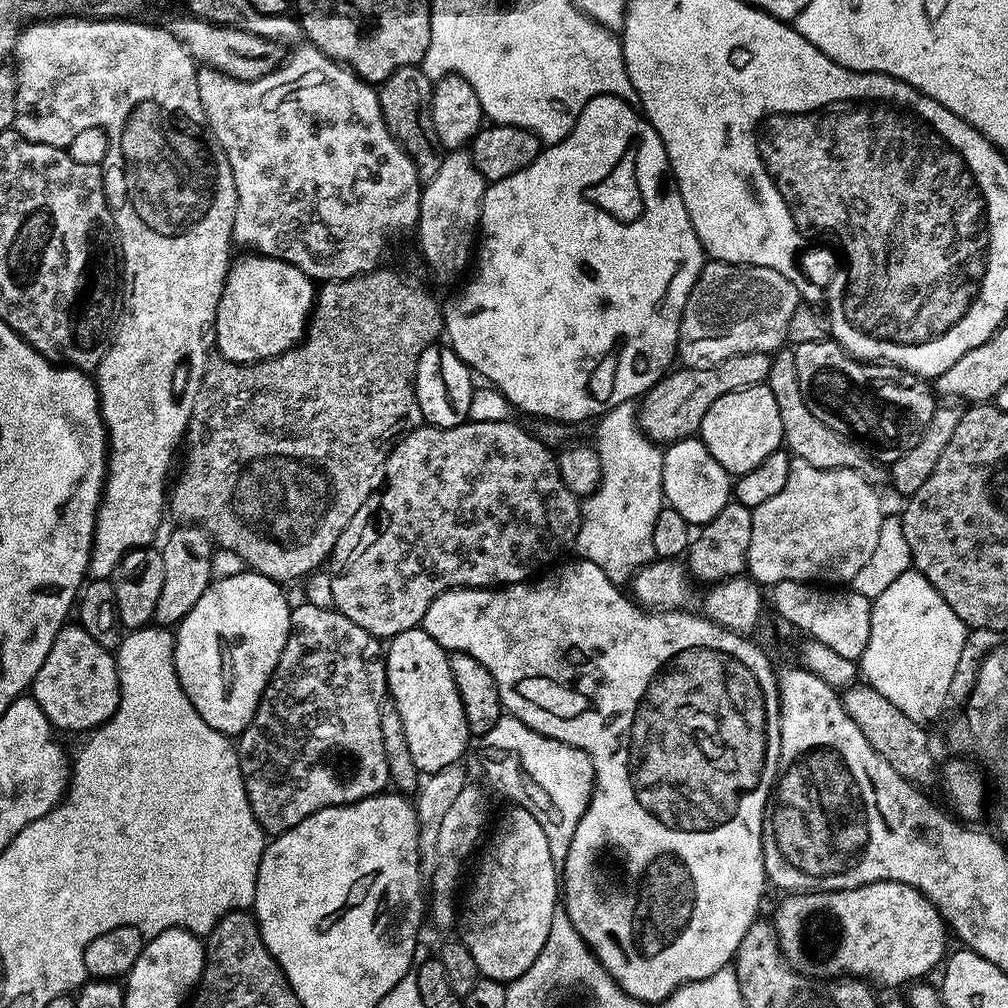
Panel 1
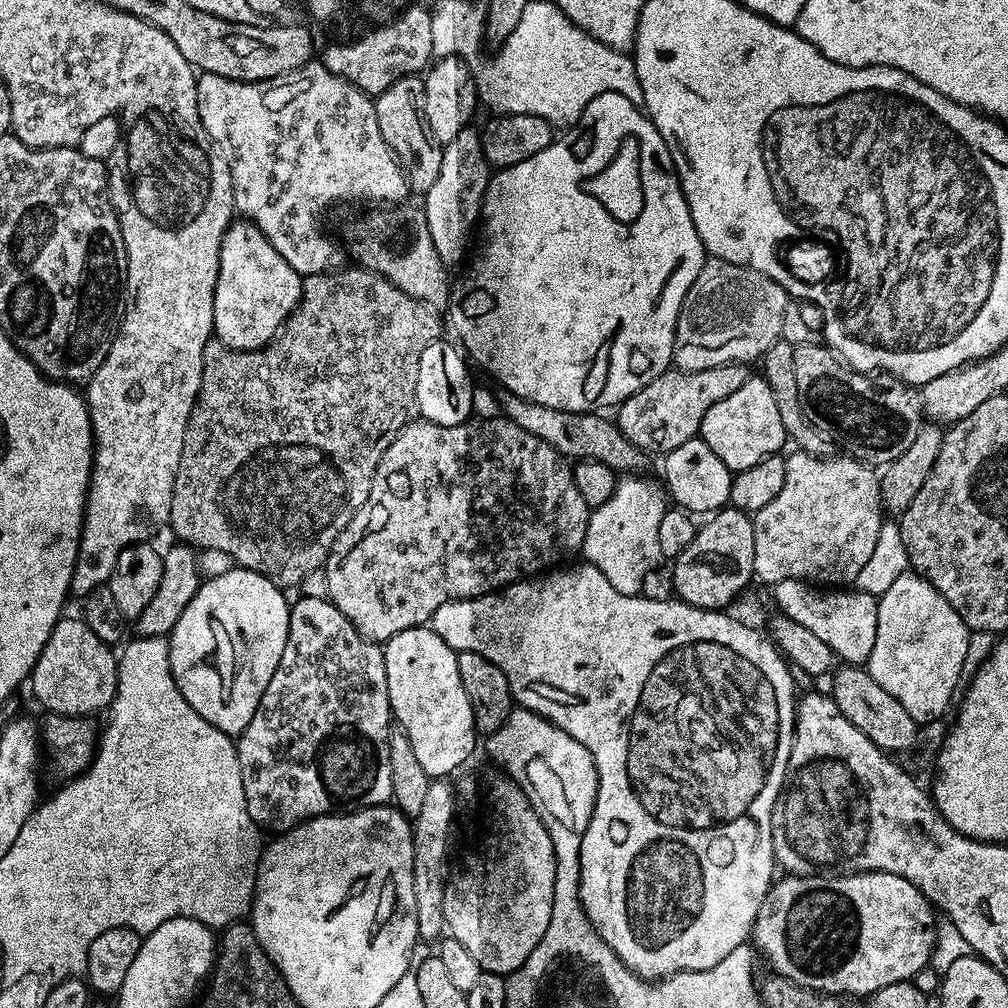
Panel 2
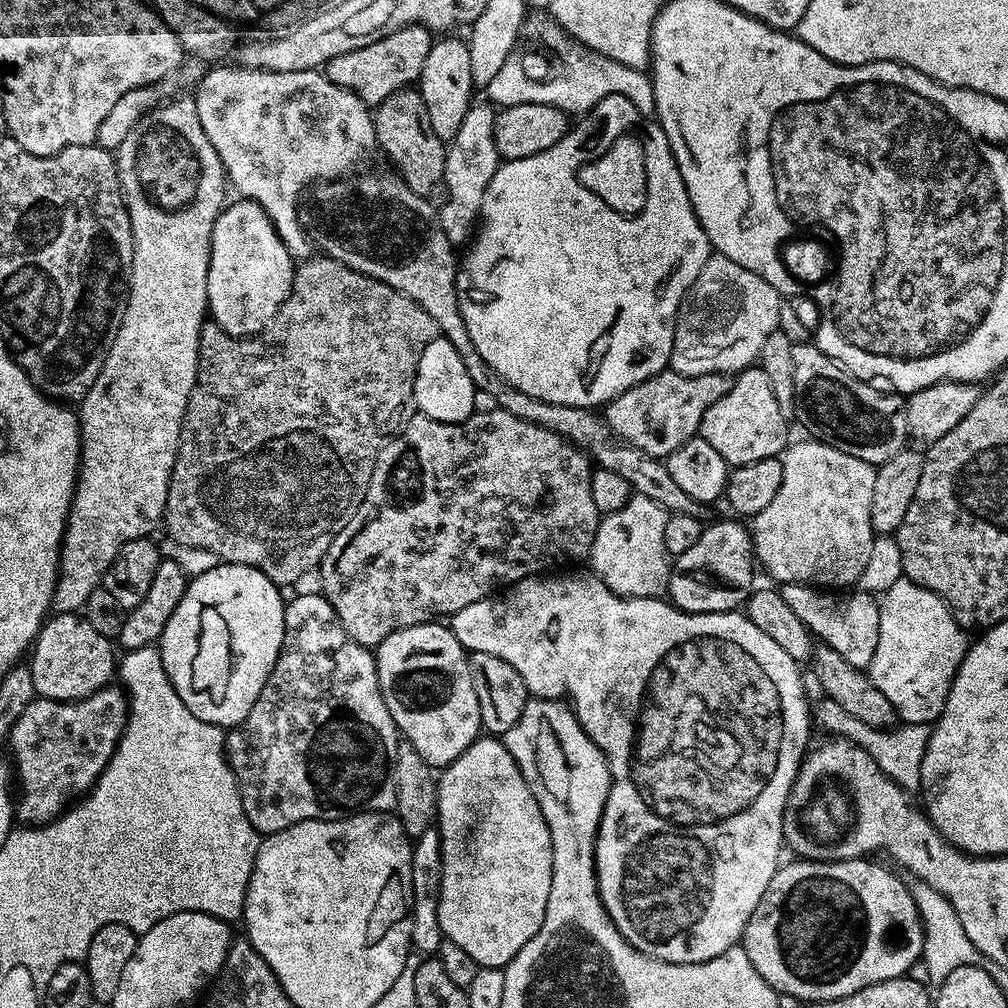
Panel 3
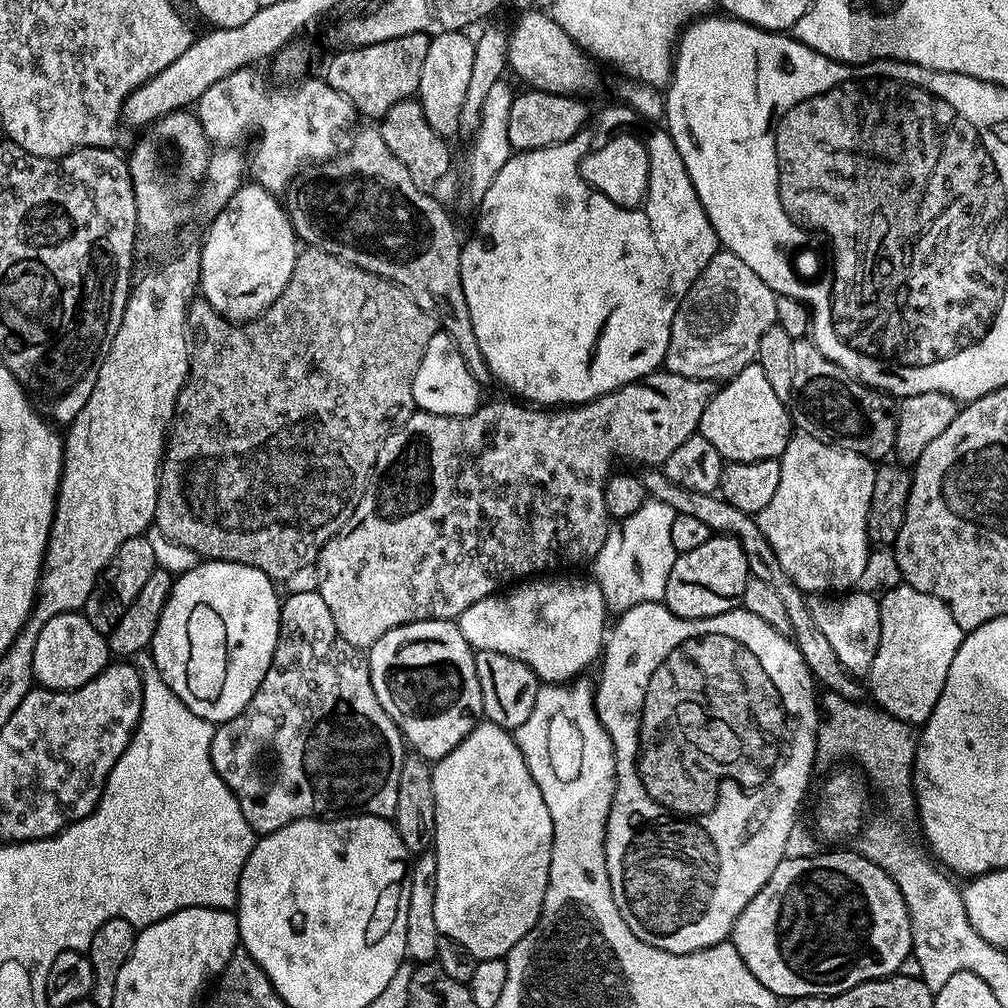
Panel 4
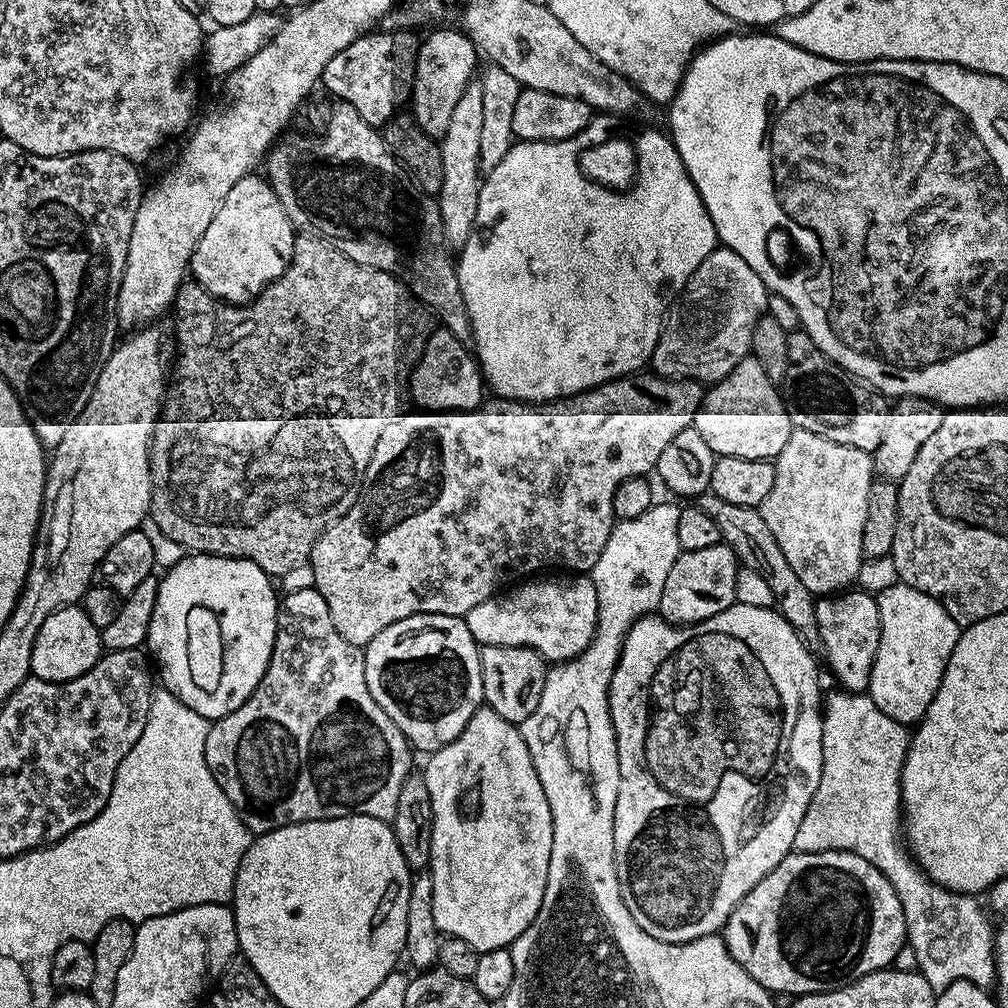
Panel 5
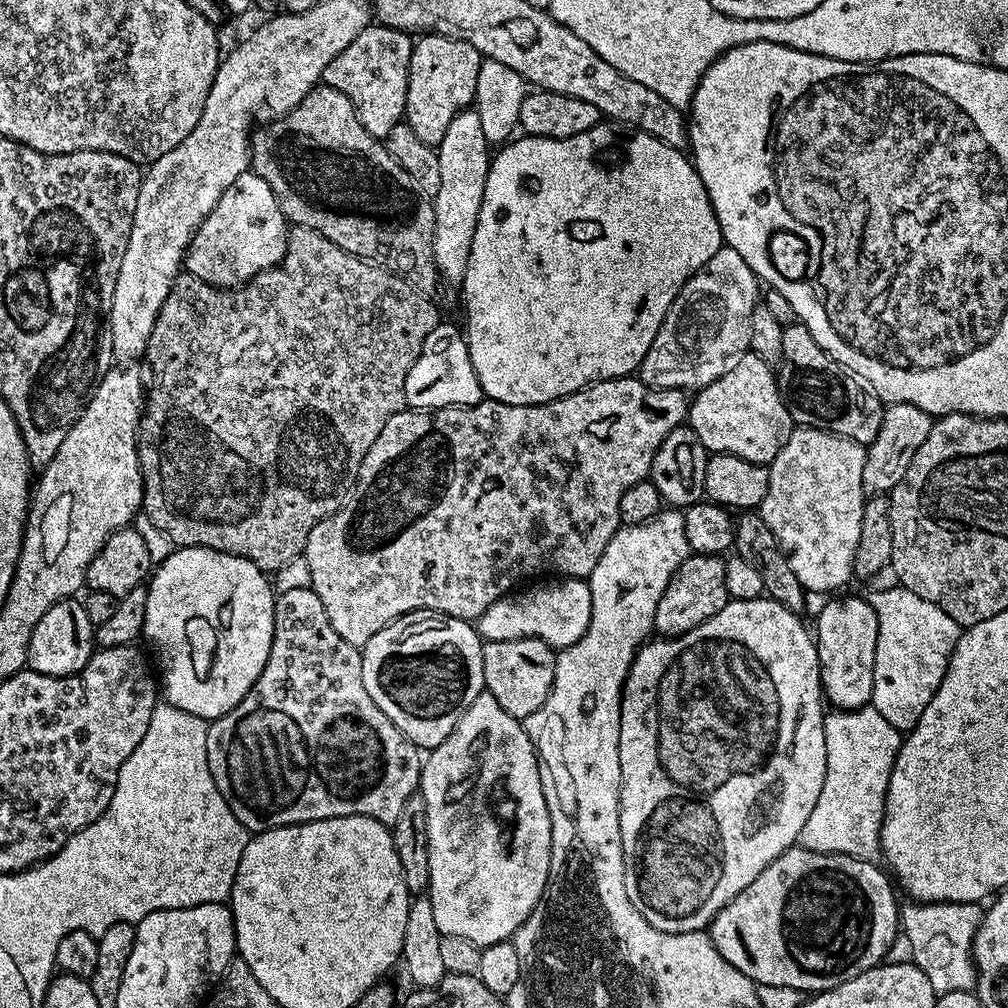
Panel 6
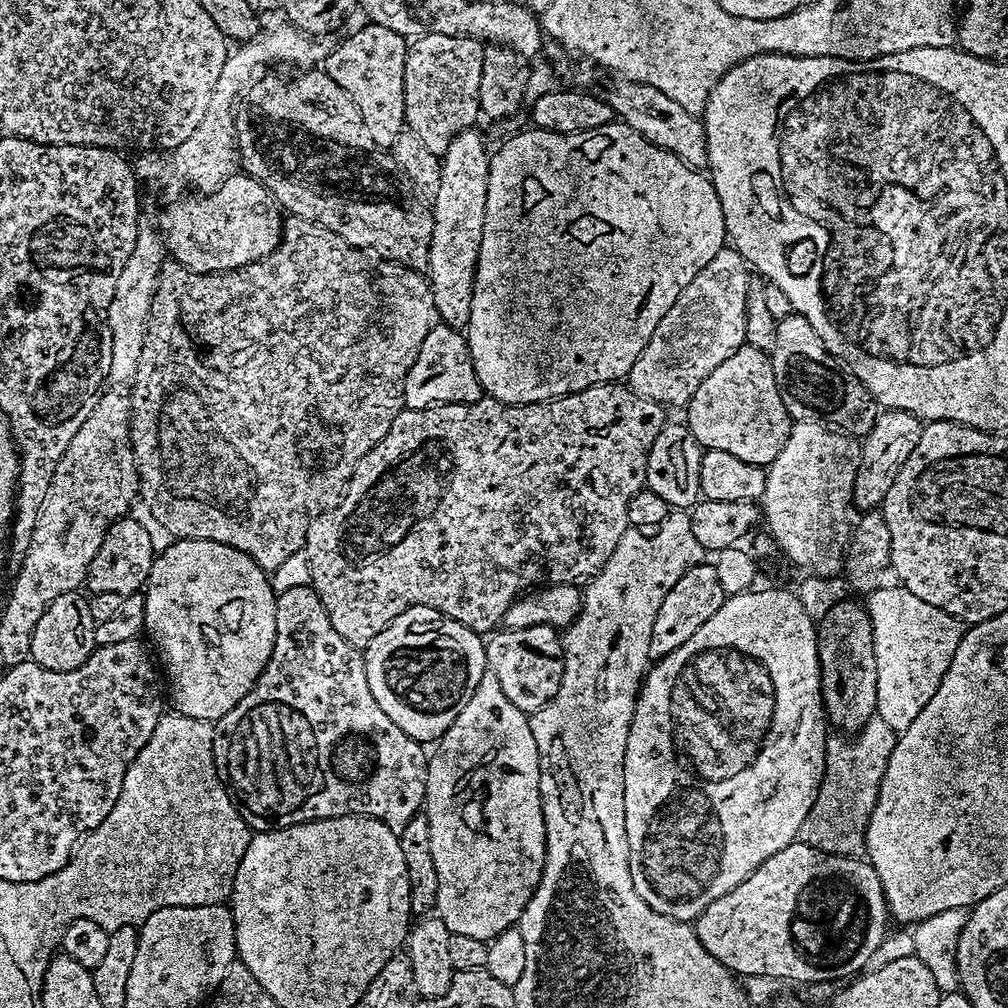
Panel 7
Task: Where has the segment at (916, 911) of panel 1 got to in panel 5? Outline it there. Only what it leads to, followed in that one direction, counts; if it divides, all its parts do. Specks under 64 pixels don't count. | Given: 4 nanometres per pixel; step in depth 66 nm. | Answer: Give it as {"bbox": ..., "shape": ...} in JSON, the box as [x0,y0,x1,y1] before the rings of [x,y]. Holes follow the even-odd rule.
{"bbox":[722,852,906,997],"shape":[[[789,852],[742,902],[725,922],[722,935],[728,953],[764,988],[773,994],[789,992],[789,997],[829,992],[853,984],[871,972],[897,963],[896,955],[905,951],[906,918],[894,886],[866,858],[849,852]]]}

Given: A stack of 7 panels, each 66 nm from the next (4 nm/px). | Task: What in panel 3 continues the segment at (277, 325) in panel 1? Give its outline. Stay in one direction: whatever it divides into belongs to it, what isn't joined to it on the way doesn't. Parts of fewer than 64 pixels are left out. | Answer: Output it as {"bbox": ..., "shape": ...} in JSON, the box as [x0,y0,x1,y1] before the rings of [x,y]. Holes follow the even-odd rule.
{"bbox":[206,198,294,336],"shape":[[[236,198],[213,226],[212,257],[206,290],[208,311],[216,325],[231,336],[259,336],[275,318],[292,289],[294,261],[270,218],[252,200]]]}

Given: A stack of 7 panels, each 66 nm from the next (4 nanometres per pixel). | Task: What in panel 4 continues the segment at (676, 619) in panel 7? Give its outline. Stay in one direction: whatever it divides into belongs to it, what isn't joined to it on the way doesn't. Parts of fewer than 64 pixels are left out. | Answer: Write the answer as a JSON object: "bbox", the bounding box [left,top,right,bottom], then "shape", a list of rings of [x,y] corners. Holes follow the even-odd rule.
{"bbox":[663,534,750,620],"shape":[[[713,534],[702,546],[677,555],[674,566],[666,578],[663,607],[684,620],[701,620],[732,612],[741,607],[742,590],[750,578],[746,554],[733,536]]]}

